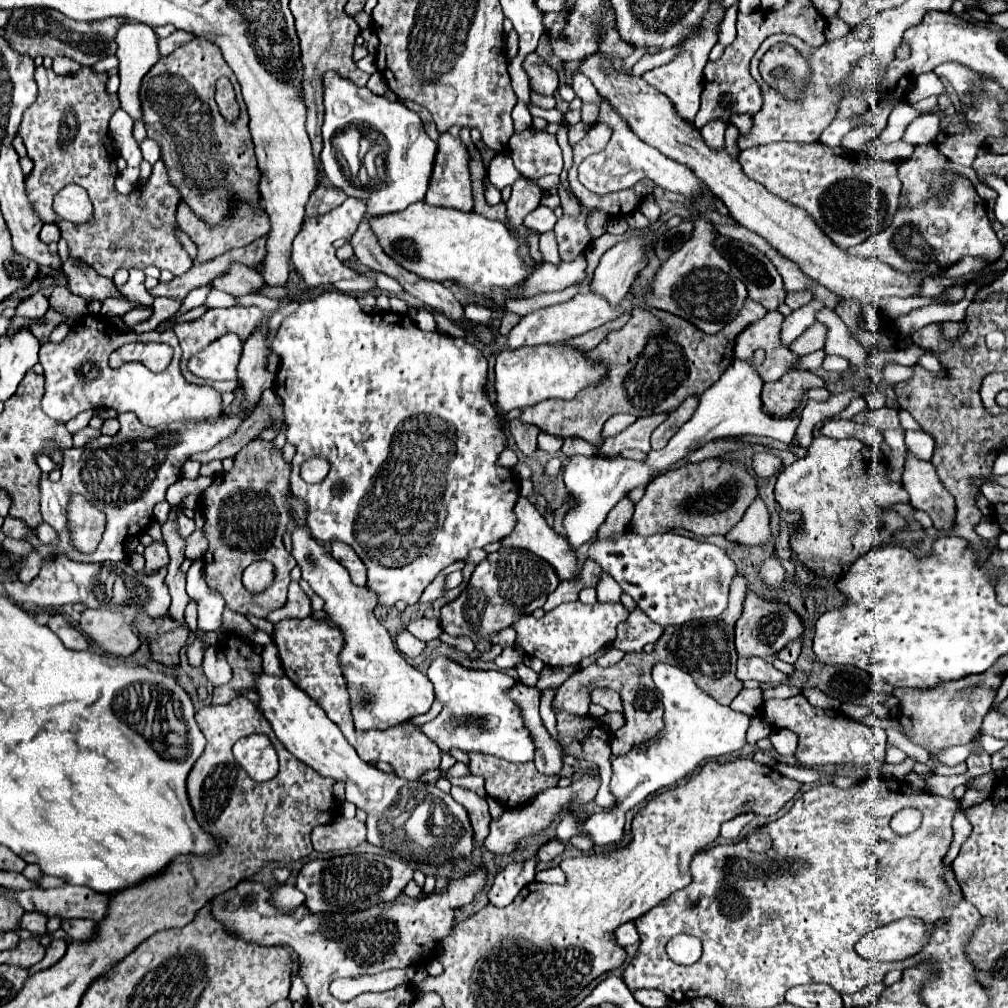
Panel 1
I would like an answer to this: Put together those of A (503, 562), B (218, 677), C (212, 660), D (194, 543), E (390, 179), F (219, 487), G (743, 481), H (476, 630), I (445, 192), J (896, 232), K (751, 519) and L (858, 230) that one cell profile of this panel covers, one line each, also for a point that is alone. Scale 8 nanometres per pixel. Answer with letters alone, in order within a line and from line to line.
A H
B C
D
E
F
G
I
J
K
L

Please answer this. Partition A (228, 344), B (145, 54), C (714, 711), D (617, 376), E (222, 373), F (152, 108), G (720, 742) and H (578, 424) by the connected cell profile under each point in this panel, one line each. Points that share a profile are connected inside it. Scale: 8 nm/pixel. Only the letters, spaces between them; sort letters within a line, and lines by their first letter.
A E
B
C G
D H
F

